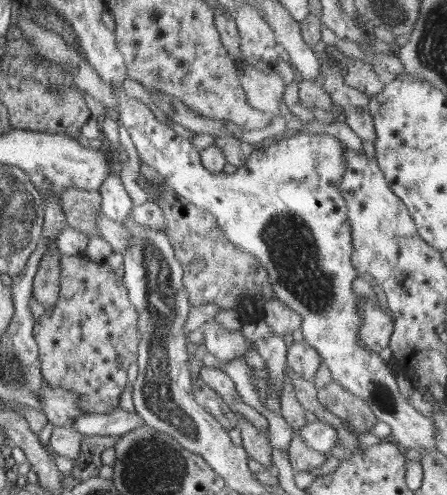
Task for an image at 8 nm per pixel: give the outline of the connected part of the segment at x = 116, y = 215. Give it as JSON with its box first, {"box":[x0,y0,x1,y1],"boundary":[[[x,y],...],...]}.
{"box":[99,176,133,223],"boundary":[[[108,176],[99,190],[102,197],[101,211],[114,222],[124,223],[124,218],[130,213],[133,204],[120,177]]]}

